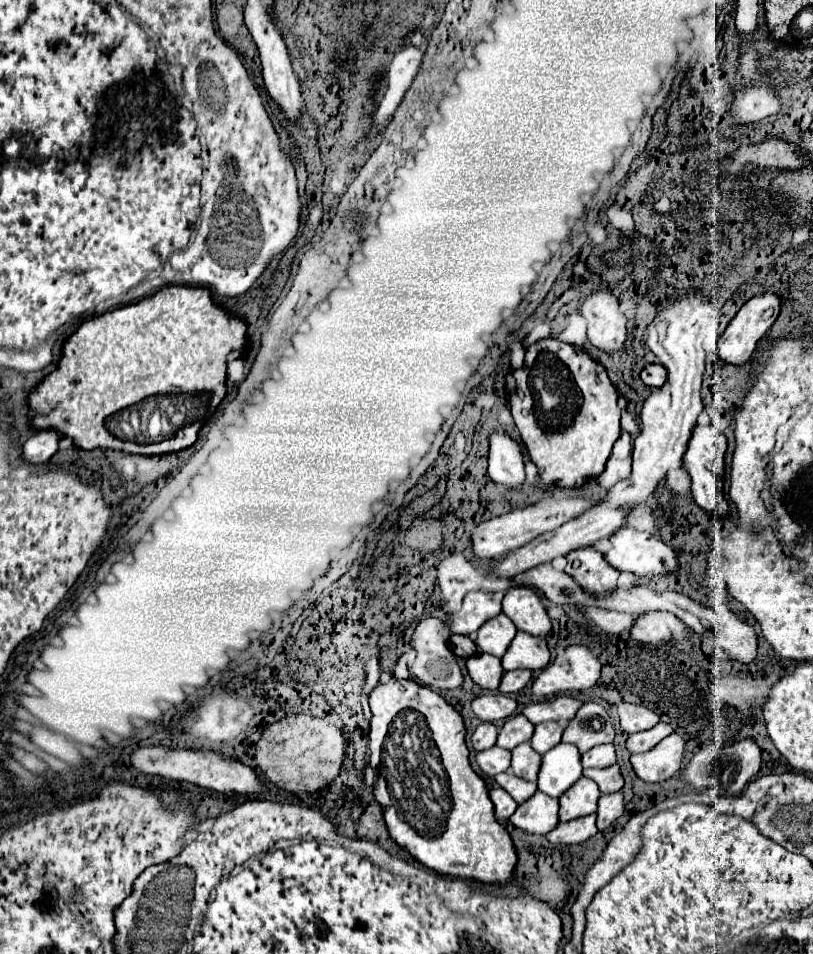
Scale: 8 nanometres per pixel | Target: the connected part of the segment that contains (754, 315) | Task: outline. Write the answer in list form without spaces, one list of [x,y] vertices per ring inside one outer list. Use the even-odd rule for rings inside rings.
[[[755,296],[741,306],[735,318],[719,336],[719,358],[727,364],[747,364],[757,350],[757,342],[767,334],[779,314],[779,296]]]

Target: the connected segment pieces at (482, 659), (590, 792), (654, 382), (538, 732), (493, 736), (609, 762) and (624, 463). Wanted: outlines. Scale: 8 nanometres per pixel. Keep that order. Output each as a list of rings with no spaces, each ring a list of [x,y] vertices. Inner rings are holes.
[[[489,654],[471,656],[467,660],[467,670],[469,670],[471,680],[483,690],[497,690],[501,676],[503,676],[501,660]]]
[[[581,778],[577,780],[577,784],[573,784],[565,796],[559,798],[559,820],[573,820],[579,816],[587,816],[593,814],[597,810],[597,800],[599,800],[599,788],[593,780],[589,778]]]
[[[649,364],[649,366],[643,368],[643,372],[641,372],[641,380],[643,380],[647,386],[659,388],[661,384],[665,384],[665,368],[661,368],[659,364]]]
[[[541,722],[535,726],[531,744],[539,754],[545,754],[547,750],[551,750],[561,742],[561,734],[563,734],[563,728],[557,722]]]
[[[491,722],[479,724],[479,726],[475,728],[473,736],[471,736],[471,744],[473,744],[473,748],[475,748],[477,752],[495,746],[495,740],[497,740],[497,728],[495,728]]]
[[[605,744],[605,746],[597,746],[591,748],[589,752],[583,754],[583,768],[607,768],[615,764],[615,748],[613,744]]]
[[[611,458],[605,466],[605,472],[597,478],[597,482],[603,486],[603,488],[611,488],[613,484],[629,478],[629,472],[631,472],[631,458],[627,460],[617,460],[617,458]]]

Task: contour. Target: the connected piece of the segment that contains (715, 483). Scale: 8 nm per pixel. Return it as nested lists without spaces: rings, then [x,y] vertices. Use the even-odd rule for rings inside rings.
[[[695,426],[693,436],[689,440],[687,452],[683,456],[683,466],[689,470],[693,482],[693,498],[695,502],[709,514],[717,514],[721,518],[729,516],[729,506],[723,494],[723,458],[727,450],[725,436],[715,430],[713,426]],[[719,440],[721,440],[721,454],[719,454]]]

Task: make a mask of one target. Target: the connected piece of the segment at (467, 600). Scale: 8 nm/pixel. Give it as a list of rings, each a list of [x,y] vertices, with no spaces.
[[[469,592],[463,598],[461,610],[451,616],[451,630],[453,634],[463,634],[473,638],[477,630],[491,620],[493,616],[501,614],[501,600],[505,592]]]

